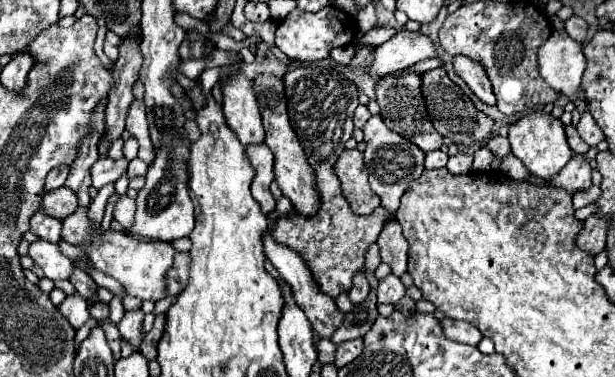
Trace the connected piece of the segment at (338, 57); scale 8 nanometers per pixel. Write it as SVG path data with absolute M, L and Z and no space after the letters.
M348 45L348 47L338 47L338 49L332 49L330 59L336 61L338 65L348 65L350 59L354 57L354 53L356 53L356 49L354 49L352 45Z

